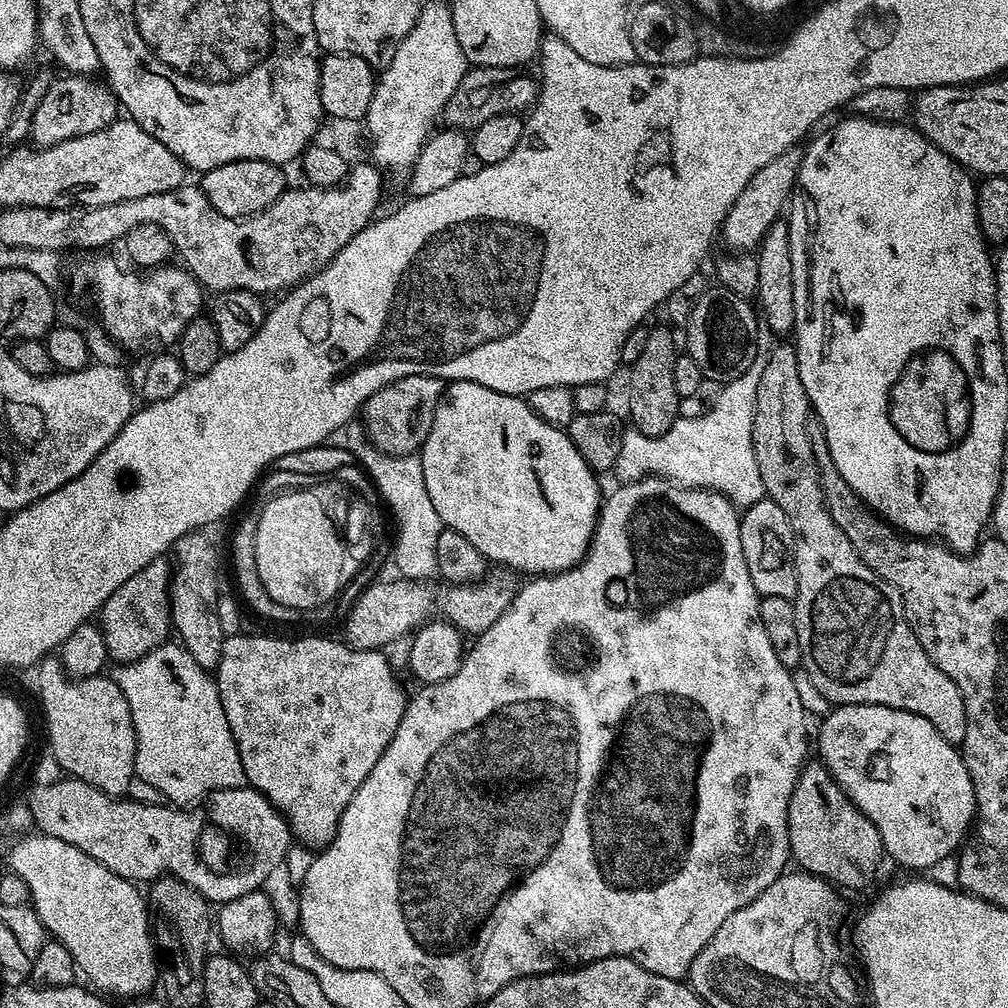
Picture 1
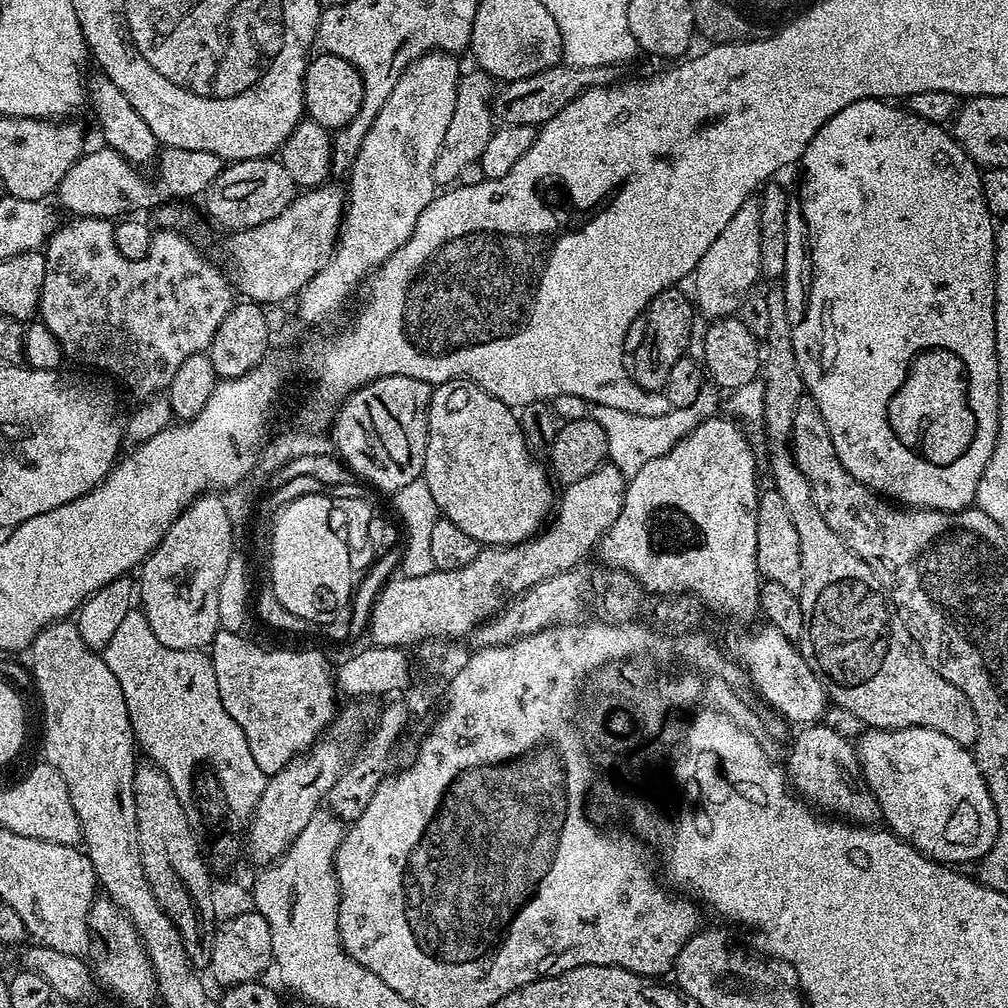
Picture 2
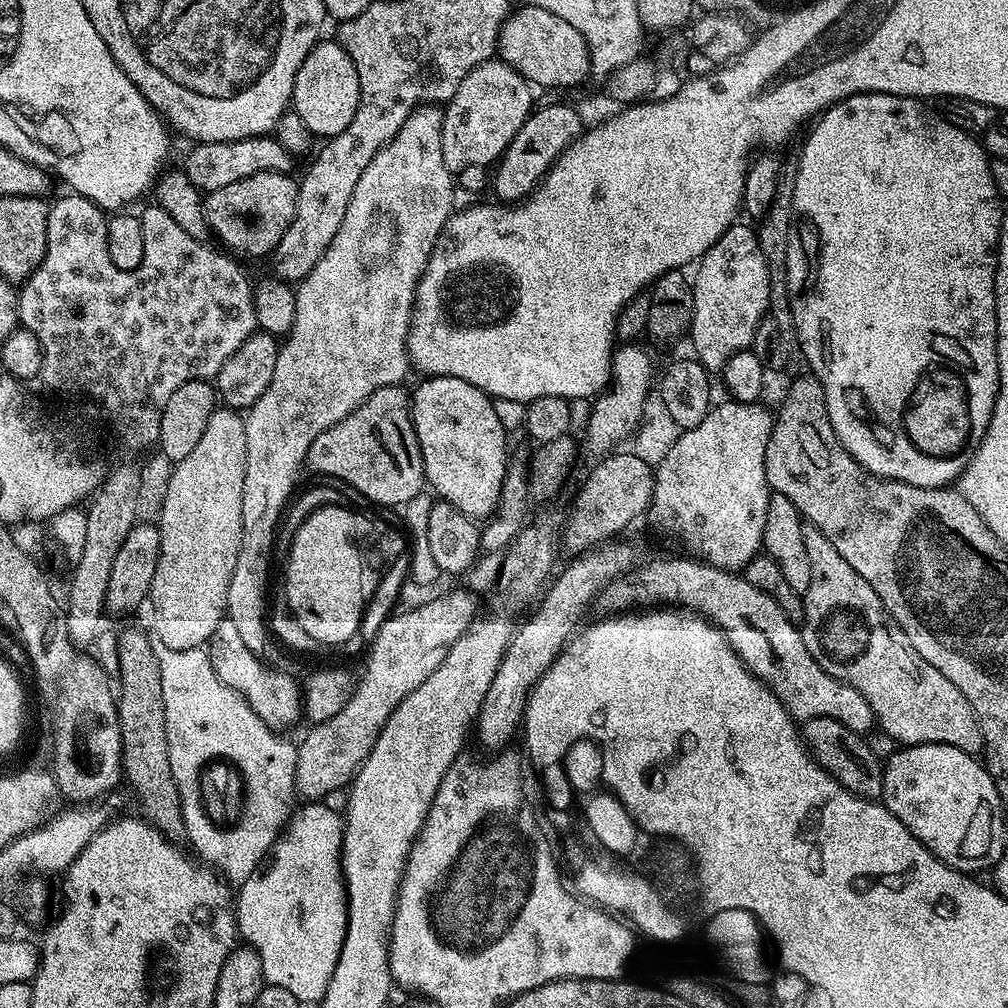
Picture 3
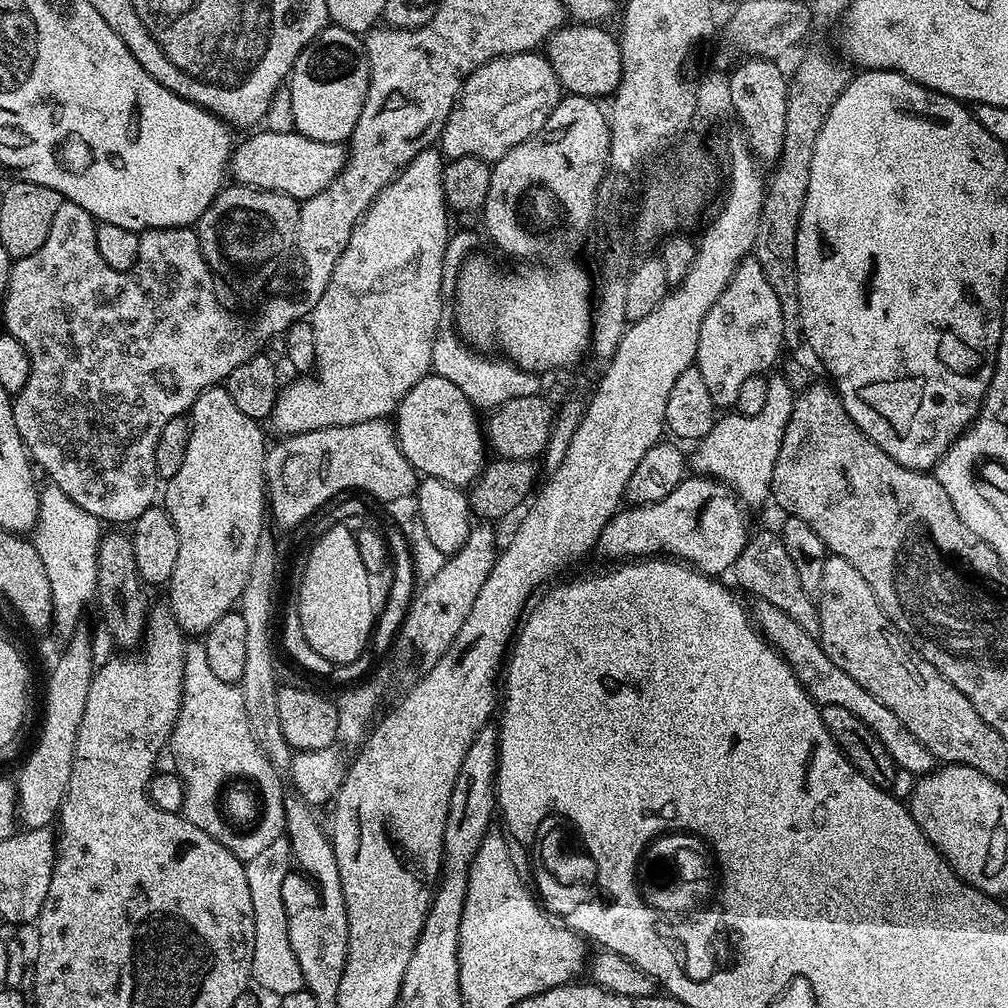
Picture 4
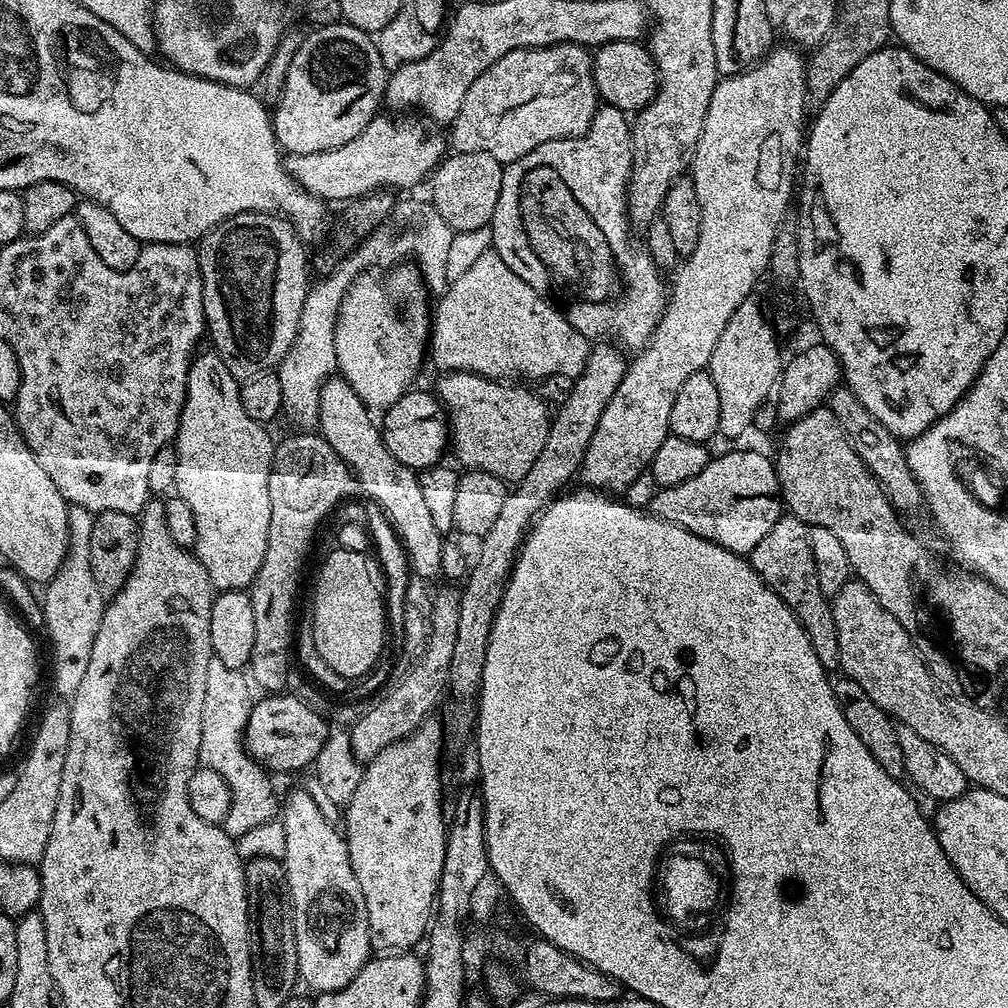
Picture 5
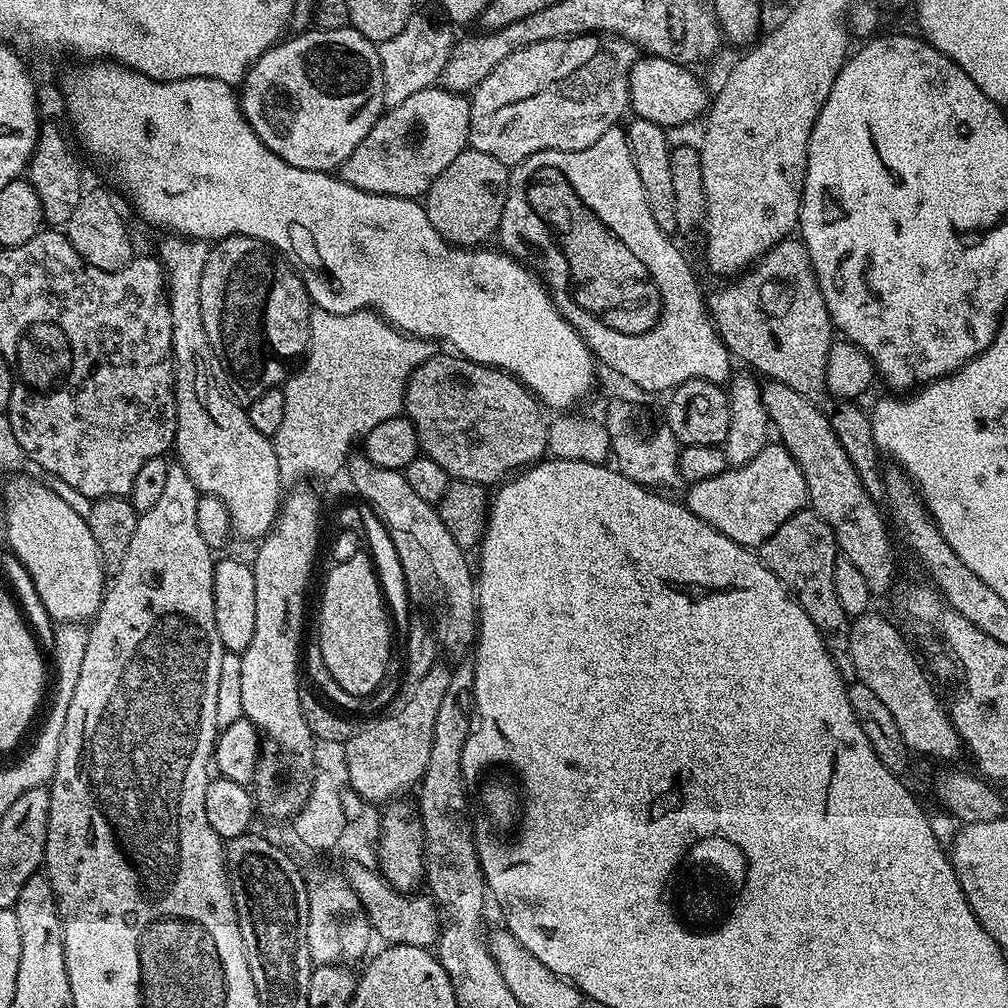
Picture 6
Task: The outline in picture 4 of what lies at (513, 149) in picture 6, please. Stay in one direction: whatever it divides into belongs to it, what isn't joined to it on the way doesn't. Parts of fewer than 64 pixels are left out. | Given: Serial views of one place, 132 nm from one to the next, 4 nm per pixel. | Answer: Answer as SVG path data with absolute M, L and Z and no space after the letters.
M539 51L519 52L513 56L500 56L497 60L486 62L480 68L474 69L464 80L460 88L460 99L457 100L452 113L448 115L448 121L440 135L439 151L448 160L476 156L479 160L498 161L502 154L518 146L518 142L526 142L526 138L542 130L554 106L558 106L561 95L560 80L554 74L547 55Z

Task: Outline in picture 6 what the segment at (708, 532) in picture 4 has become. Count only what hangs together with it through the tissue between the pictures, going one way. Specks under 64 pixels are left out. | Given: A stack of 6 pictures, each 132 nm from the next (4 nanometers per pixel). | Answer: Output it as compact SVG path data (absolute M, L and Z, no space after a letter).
M766 444L756 457L744 465L725 467L724 472L714 478L702 478L702 482L687 485L686 491L686 503L691 512L698 514L702 522L714 526L714 530L718 530L726 538L749 550L759 549L764 540L770 538L770 534L774 534L774 530L778 530L782 522L786 522L786 518L801 511L809 503L806 478L783 444Z

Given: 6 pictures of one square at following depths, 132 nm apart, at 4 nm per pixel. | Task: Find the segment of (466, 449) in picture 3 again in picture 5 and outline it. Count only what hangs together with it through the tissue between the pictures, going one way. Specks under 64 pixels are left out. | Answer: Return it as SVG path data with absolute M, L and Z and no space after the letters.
M409 390L383 413L382 431L386 450L390 450L398 462L413 470L433 468L435 464L441 463L450 444L446 417L439 399L431 391L428 392Z

